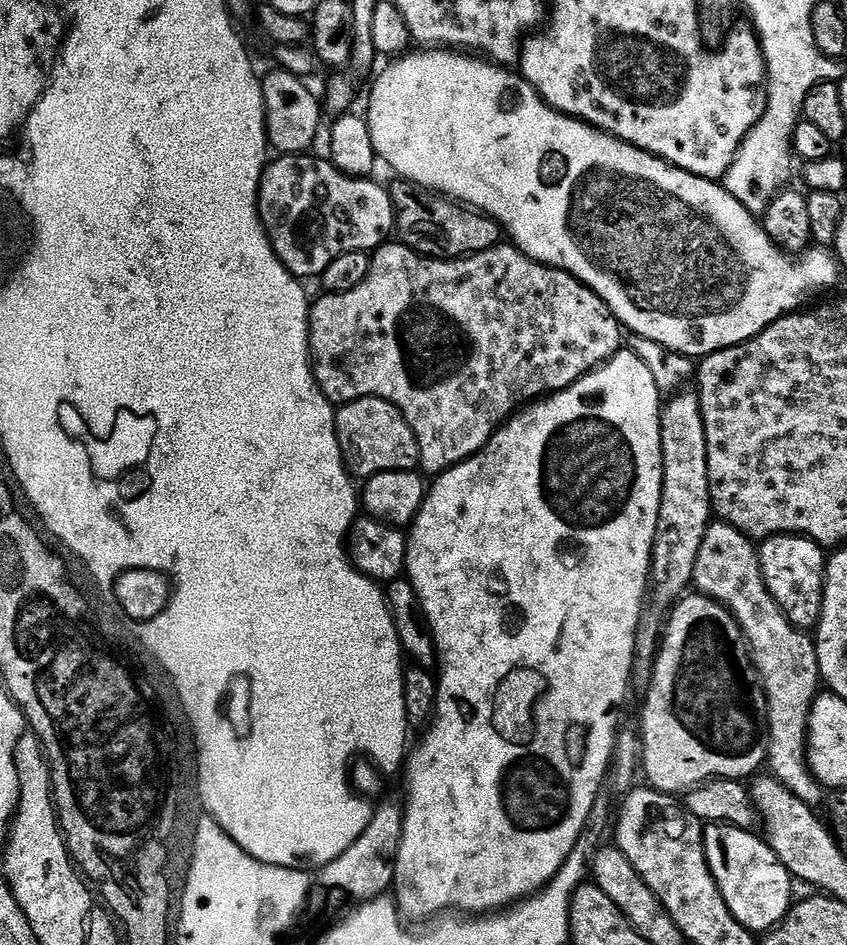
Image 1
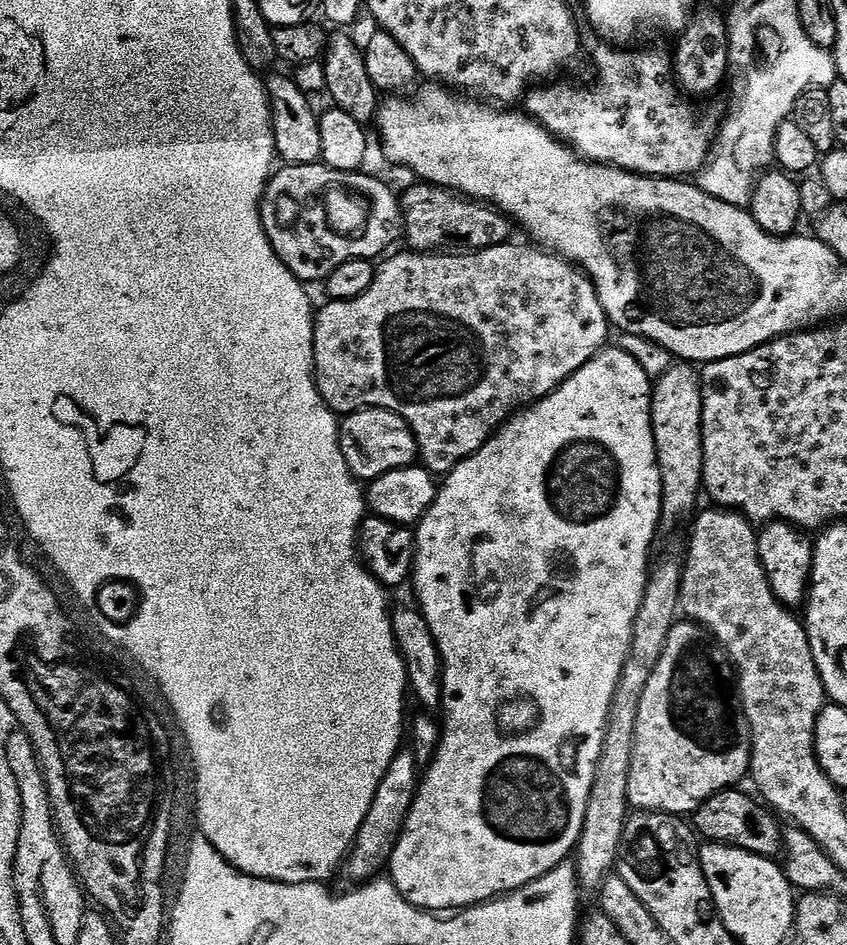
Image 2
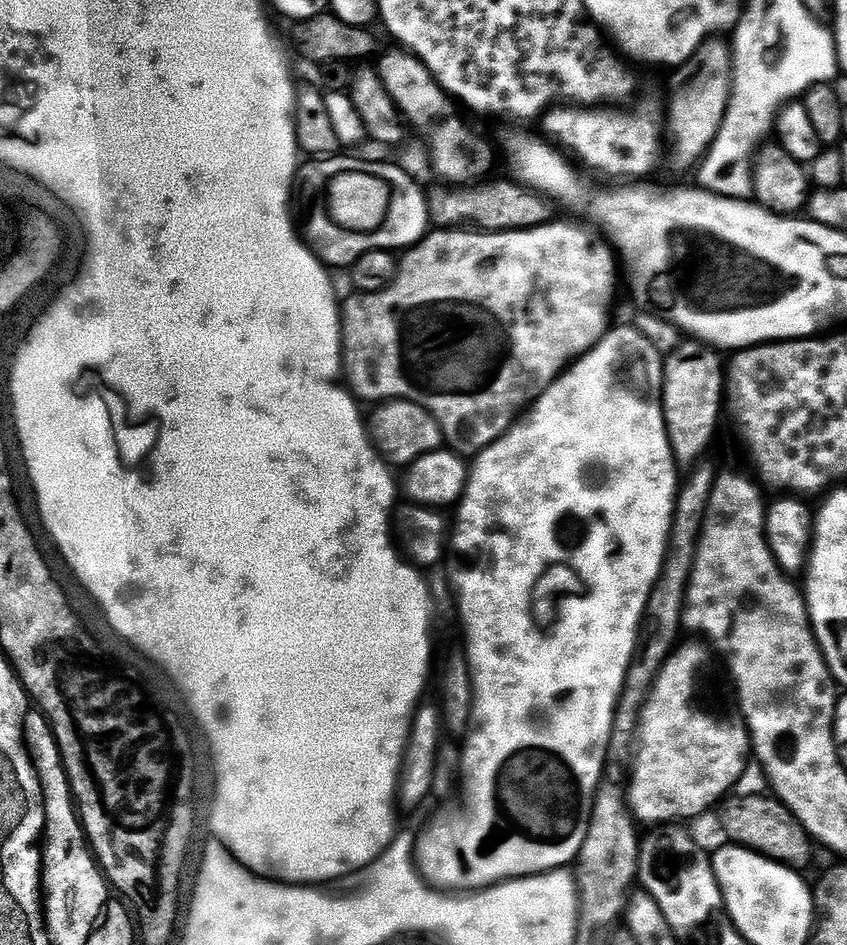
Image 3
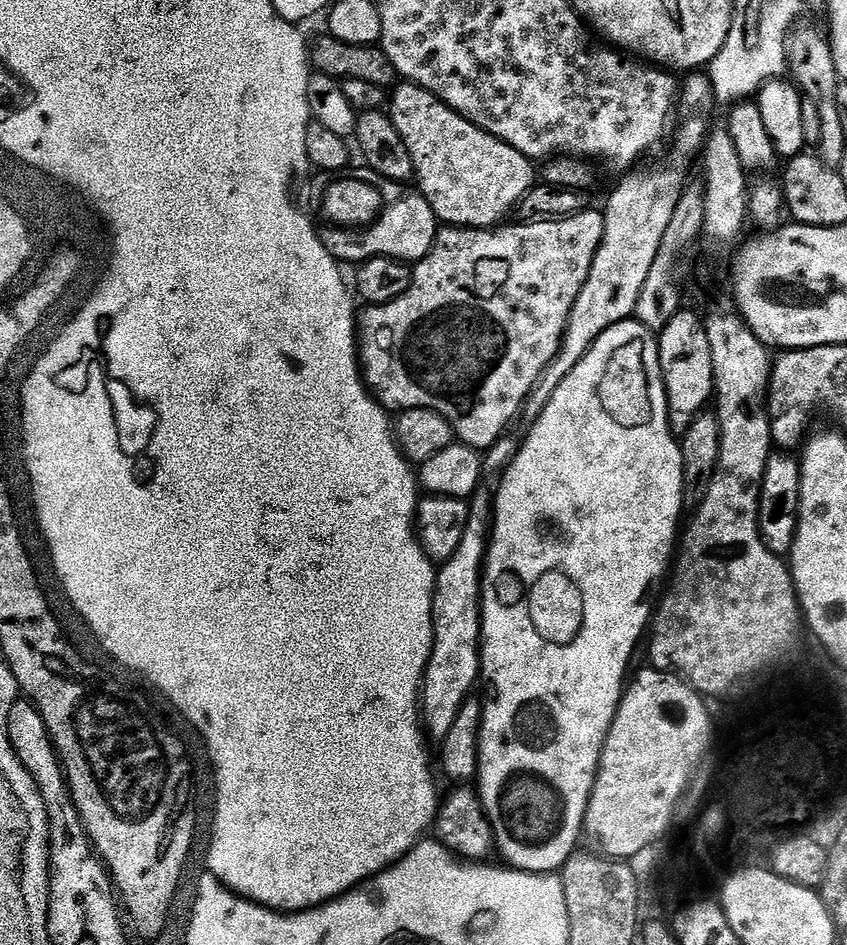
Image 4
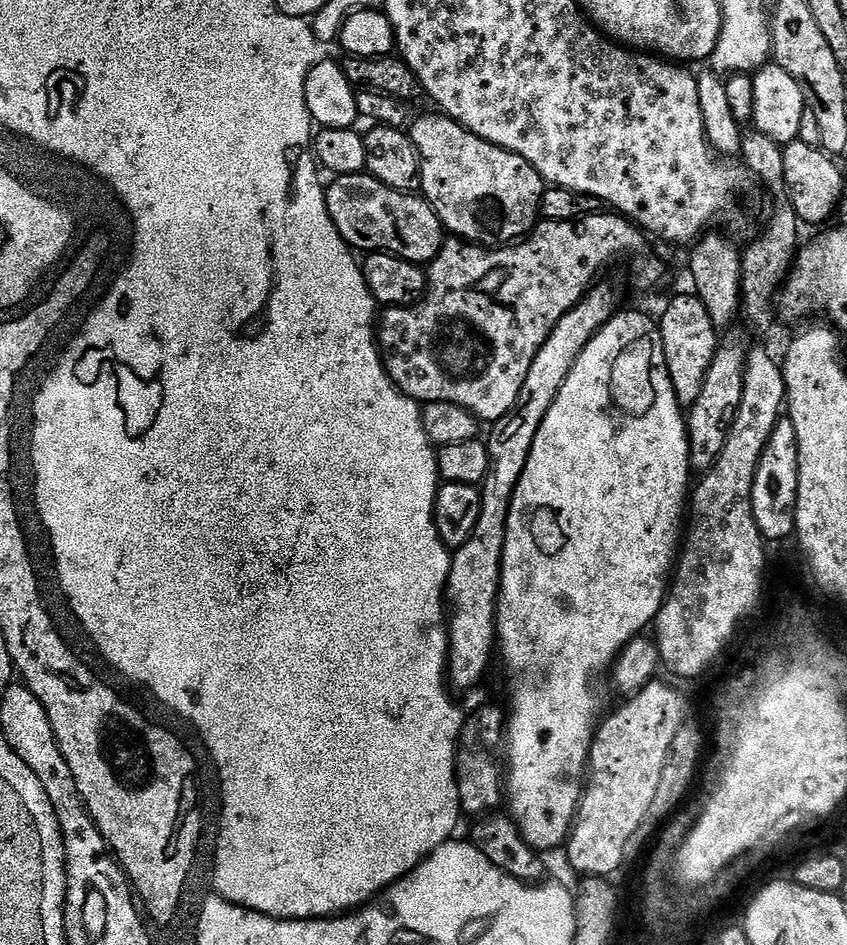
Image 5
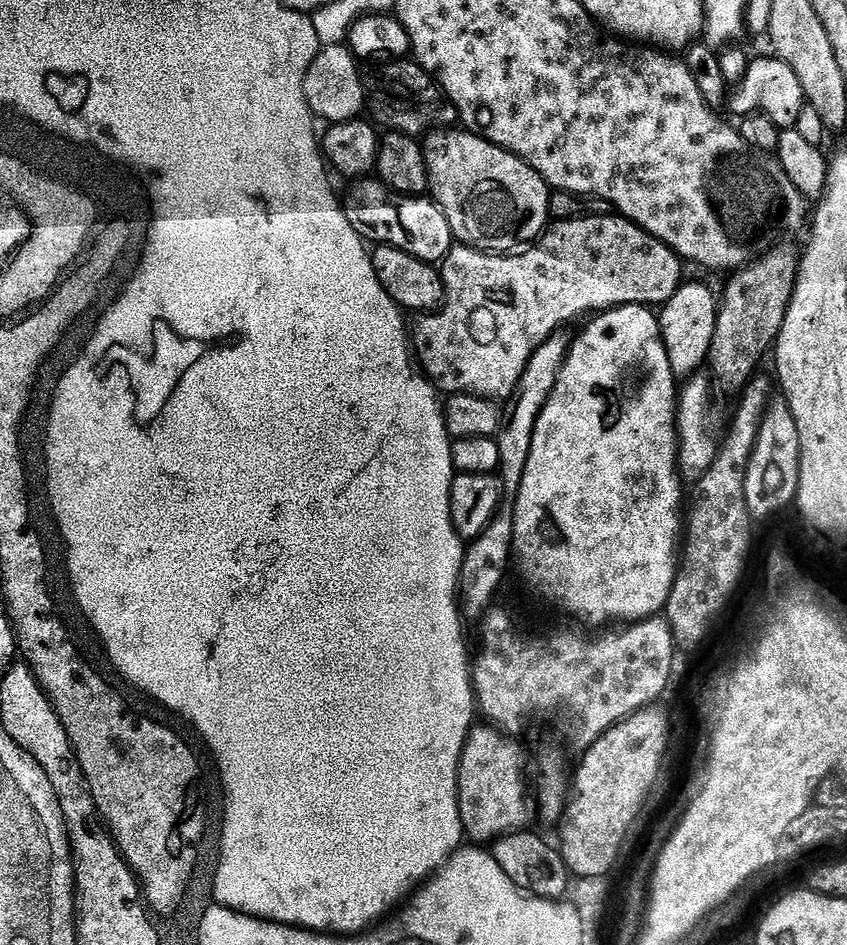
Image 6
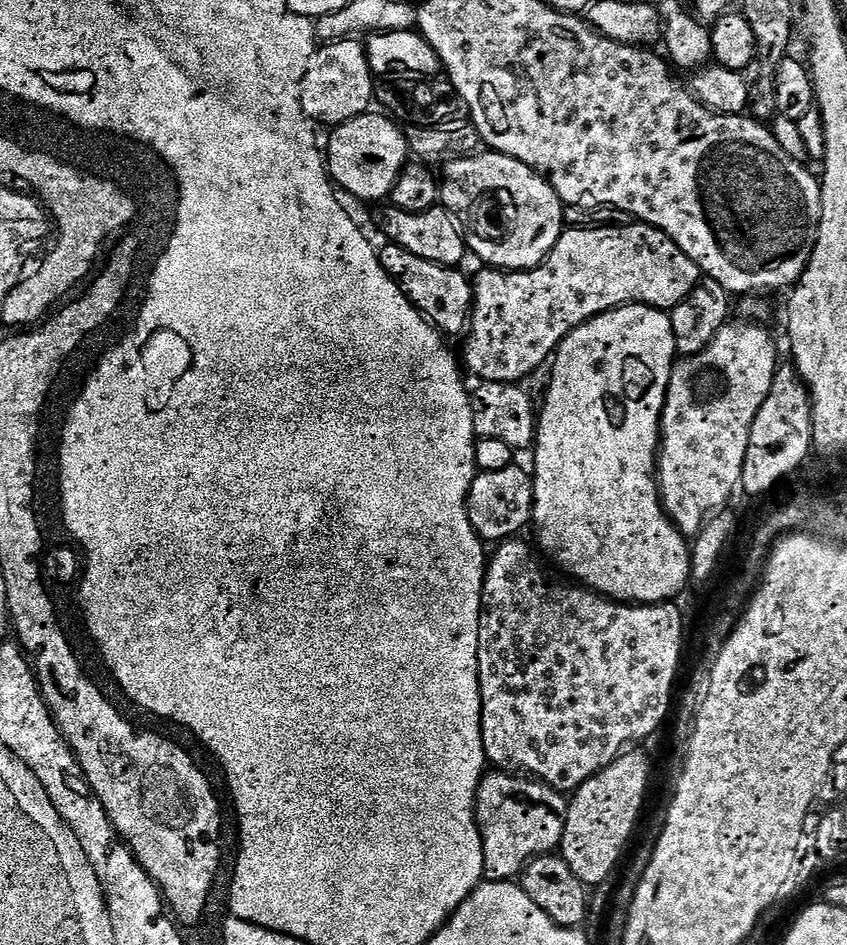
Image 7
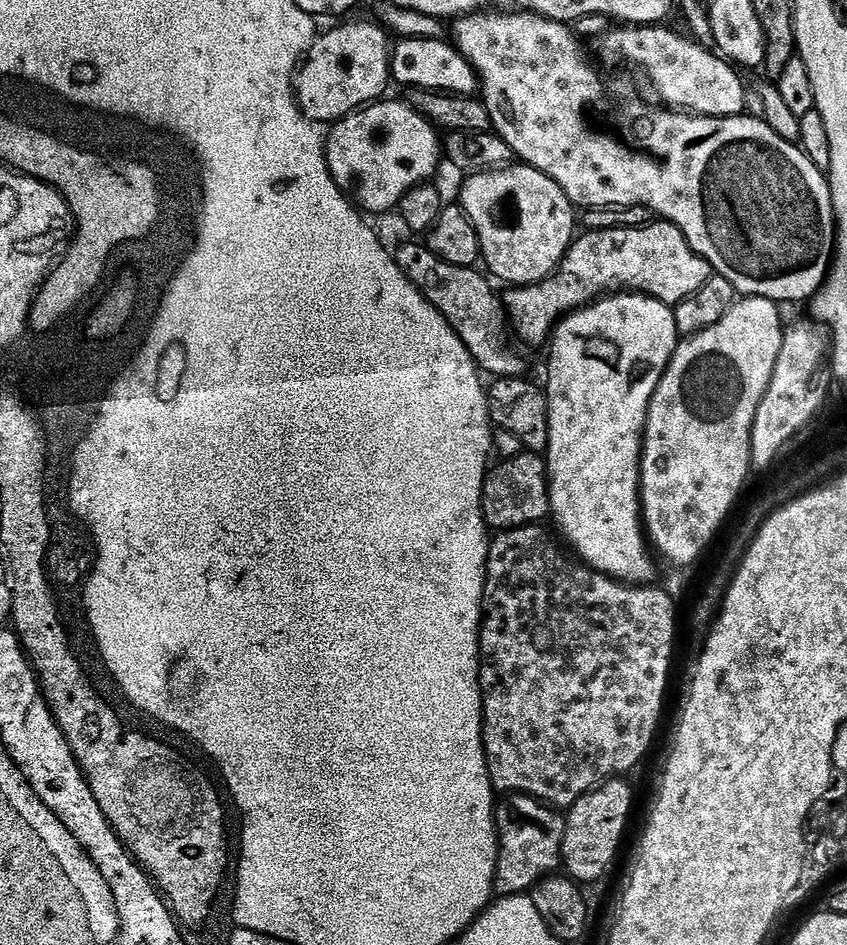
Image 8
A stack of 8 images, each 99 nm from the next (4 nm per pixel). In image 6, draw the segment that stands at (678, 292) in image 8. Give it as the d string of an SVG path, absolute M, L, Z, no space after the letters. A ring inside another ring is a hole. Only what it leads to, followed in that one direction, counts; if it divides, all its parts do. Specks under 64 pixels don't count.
M592 214L589 217L553 223L543 243L521 254L489 254L474 248L453 247L442 261L447 291L456 295L452 336L447 332L447 322L436 314L425 319L428 321L424 324L425 336L420 340L420 350L418 346L418 360L423 371L445 393L471 394L503 401L503 396L511 397L519 389L522 374L538 346L557 335L563 324L579 316L587 317L591 308L607 310L619 308L622 304L663 306L678 294L686 280L685 265L674 249L619 214Z

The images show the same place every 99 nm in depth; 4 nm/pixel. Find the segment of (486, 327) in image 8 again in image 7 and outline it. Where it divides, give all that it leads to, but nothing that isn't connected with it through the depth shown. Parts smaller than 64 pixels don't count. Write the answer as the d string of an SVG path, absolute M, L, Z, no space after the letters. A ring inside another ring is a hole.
M391 242L385 243L385 248L379 249L382 270L402 290L402 294L419 312L421 312L432 325L441 333L456 336L460 331L463 333L470 324L472 311L472 293L470 280L467 280L456 266L447 264L435 264L426 258L418 258L418 254L410 254L402 246Z

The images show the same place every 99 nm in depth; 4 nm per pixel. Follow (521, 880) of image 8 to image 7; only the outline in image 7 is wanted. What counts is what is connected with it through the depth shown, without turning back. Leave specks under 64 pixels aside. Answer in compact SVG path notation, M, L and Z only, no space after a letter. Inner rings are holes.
M503 770L489 771L480 780L476 790L476 826L480 831L480 842L484 847L484 870L488 880L511 881L519 877L529 861L538 856L555 853L560 847L560 839L564 833L564 816L568 813L568 800L556 789L547 784L517 778Z

